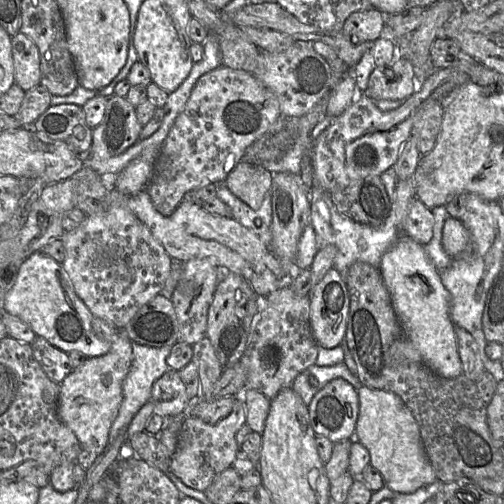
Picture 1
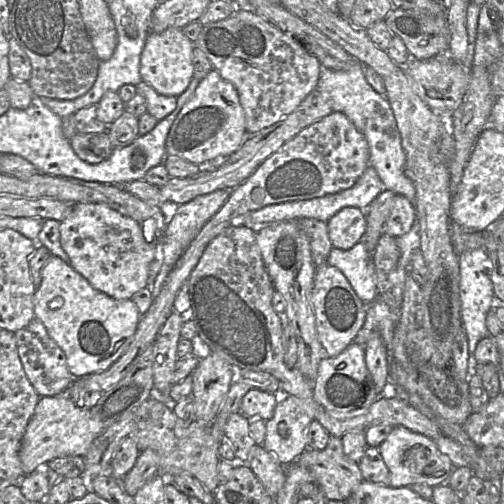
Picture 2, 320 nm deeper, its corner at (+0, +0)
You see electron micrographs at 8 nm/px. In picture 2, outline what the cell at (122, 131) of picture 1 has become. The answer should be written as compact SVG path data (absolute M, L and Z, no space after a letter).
M108 132L78 133L70 140L76 155L89 164L98 164L110 157L114 150Z

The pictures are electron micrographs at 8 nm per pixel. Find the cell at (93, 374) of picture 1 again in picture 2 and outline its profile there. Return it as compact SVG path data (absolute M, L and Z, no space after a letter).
M66 395L41 397L30 418L19 449L25 475L39 470L56 458L87 453L92 442L105 429L91 409L80 408Z

